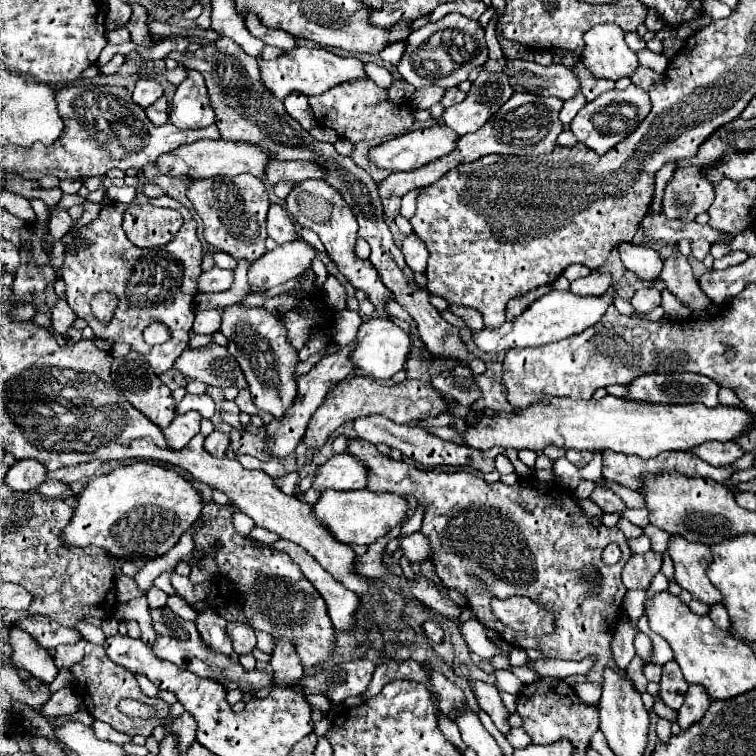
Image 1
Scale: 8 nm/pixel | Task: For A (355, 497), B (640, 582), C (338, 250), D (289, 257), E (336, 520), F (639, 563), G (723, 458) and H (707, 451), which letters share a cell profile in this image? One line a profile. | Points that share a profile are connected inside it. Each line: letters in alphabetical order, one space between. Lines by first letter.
A E
B F
C
D
G H

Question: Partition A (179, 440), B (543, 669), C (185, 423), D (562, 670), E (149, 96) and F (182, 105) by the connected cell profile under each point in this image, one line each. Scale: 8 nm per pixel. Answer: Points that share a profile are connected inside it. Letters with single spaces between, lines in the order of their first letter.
A C
B D
E
F

